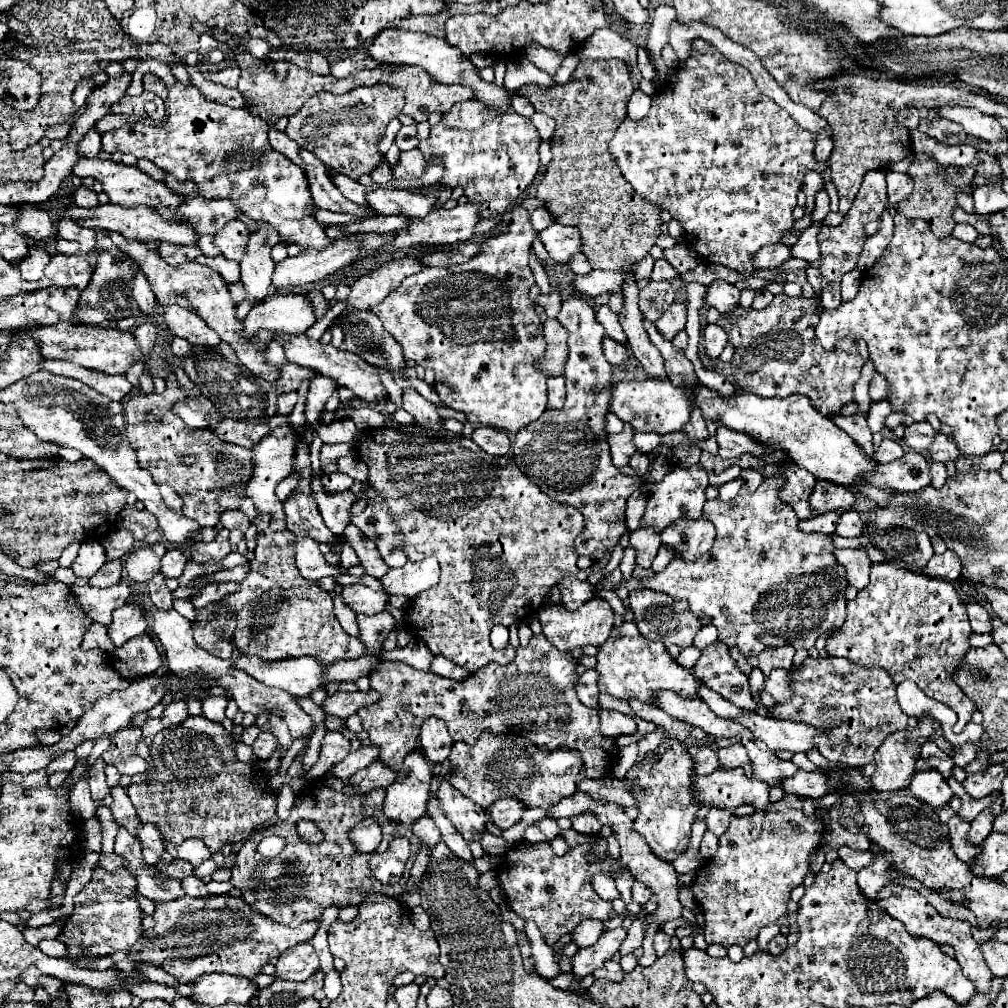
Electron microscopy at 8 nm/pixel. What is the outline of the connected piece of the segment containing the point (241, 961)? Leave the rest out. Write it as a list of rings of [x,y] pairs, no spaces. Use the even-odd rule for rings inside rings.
[[[185,895],[173,901],[155,903],[153,921],[155,927],[142,936],[143,940],[147,940],[142,942],[145,948],[127,952],[130,960],[141,958],[141,962],[133,969],[133,975],[141,975],[141,965],[149,962],[171,975],[177,975],[179,983],[195,983],[195,979],[205,973],[231,973],[253,979],[261,973],[265,963],[279,957],[289,947],[311,939],[319,929],[319,919],[301,923],[293,929],[275,923],[235,895]]]

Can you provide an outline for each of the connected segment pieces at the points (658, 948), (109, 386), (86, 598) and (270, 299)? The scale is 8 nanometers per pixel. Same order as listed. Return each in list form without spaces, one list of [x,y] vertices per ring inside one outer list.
[[[657,931],[657,935],[655,935],[655,941],[653,941],[653,947],[655,947],[655,953],[657,953],[657,957],[661,957],[661,955],[665,955],[665,951],[669,949],[669,935],[667,933],[663,933],[663,931]]]
[[[49,361],[45,363],[45,371],[53,371],[65,377],[75,377],[79,381],[83,381],[85,385],[89,385],[91,389],[107,395],[113,401],[121,401],[131,389],[133,385],[125,379],[125,375],[107,375],[107,373],[97,373],[85,367],[77,367],[73,363],[63,363],[63,361]]]
[[[119,581],[117,585],[111,587],[79,587],[73,585],[71,591],[77,597],[77,603],[81,605],[81,609],[97,623],[109,625],[111,623],[111,613],[133,601],[133,587],[127,581]]]
[[[275,293],[267,295],[261,303],[257,303],[249,315],[245,317],[243,339],[253,337],[253,333],[261,327],[279,329],[285,333],[305,333],[315,323],[313,309],[303,295],[297,293]]]

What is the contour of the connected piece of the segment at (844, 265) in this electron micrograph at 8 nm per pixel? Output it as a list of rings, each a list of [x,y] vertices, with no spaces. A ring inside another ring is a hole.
[[[869,171],[863,177],[863,183],[859,187],[859,193],[849,209],[849,213],[843,217],[843,223],[829,229],[823,227],[819,233],[819,245],[821,245],[821,255],[823,255],[823,263],[819,267],[821,275],[823,275],[823,289],[821,289],[821,303],[825,309],[835,309],[837,305],[841,305],[841,277],[849,271],[853,271],[857,267],[859,255],[863,251],[863,245],[867,241],[865,235],[865,225],[869,221],[877,221],[883,211],[887,209],[887,189],[885,189],[885,173],[883,171]]]

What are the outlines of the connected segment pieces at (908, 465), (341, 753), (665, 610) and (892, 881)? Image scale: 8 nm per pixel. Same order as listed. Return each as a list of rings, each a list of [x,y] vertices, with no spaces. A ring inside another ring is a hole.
[[[907,451],[901,459],[887,465],[877,465],[875,473],[867,473],[865,479],[873,485],[883,485],[885,489],[915,493],[931,485],[929,459],[921,453]]]
[[[327,731],[325,739],[323,739],[323,745],[321,745],[319,761],[309,769],[307,777],[309,779],[323,779],[325,773],[333,765],[337,765],[339,761],[343,761],[347,757],[349,751],[351,751],[351,743],[341,731]]]
[[[653,589],[631,591],[629,593],[629,607],[633,611],[635,625],[639,627],[641,635],[651,637],[655,641],[661,641],[673,659],[677,659],[681,649],[693,645],[693,639],[695,639],[697,631],[701,629],[701,621],[697,621],[693,617],[693,613],[685,613],[687,605],[683,601],[677,601],[661,591],[653,591]]]
[[[879,851],[879,853],[873,853],[873,863],[869,867],[863,867],[857,873],[857,883],[865,897],[875,899],[885,885],[897,885],[901,877],[909,877],[909,875],[895,867],[893,853]]]

